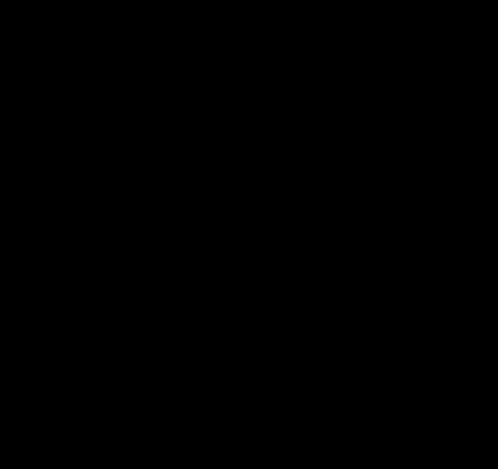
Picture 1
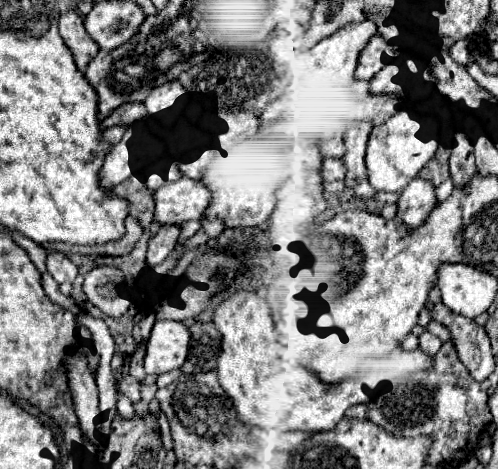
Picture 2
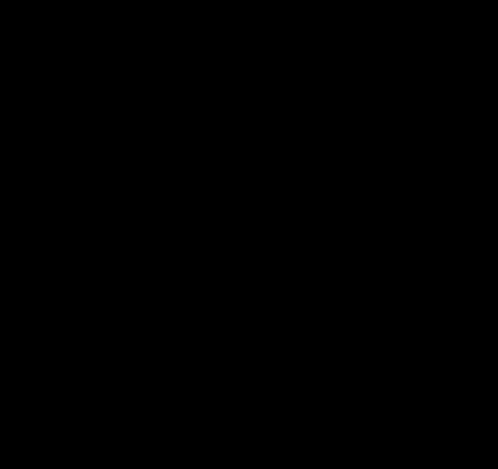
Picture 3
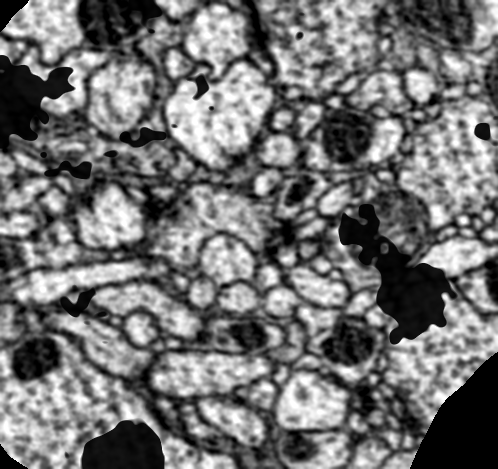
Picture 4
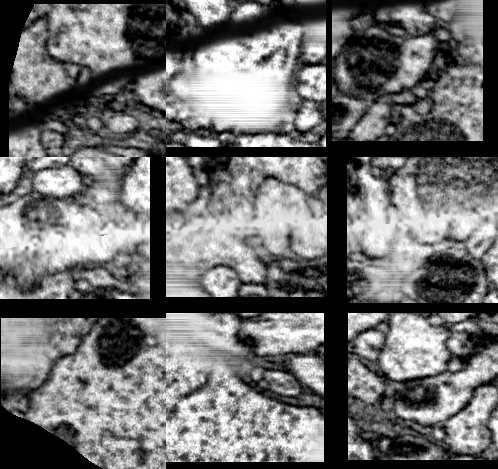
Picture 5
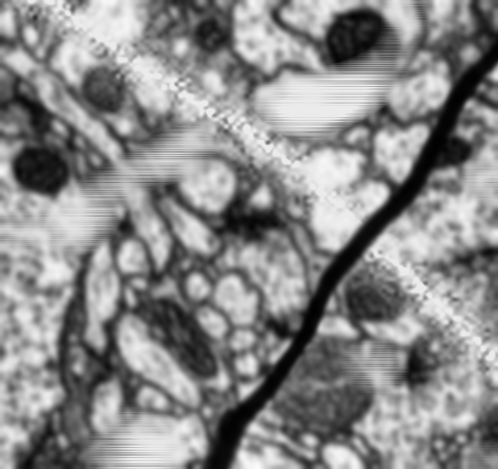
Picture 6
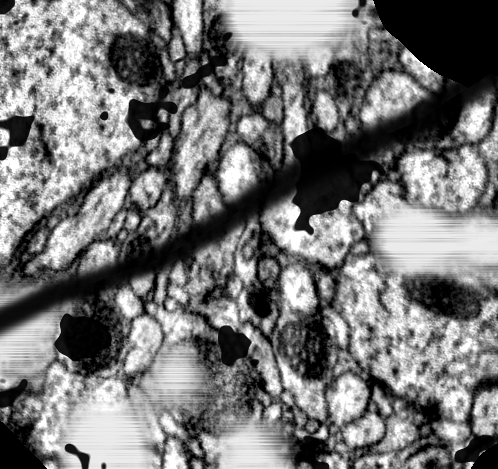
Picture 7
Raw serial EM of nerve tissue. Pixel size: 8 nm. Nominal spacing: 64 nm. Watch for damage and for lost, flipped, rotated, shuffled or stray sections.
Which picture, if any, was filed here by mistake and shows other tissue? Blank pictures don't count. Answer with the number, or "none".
2

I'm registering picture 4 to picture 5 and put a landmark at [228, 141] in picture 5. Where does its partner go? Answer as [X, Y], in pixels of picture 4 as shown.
[187, 190]

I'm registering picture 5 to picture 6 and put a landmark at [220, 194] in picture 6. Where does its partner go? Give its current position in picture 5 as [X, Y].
[185, 179]

